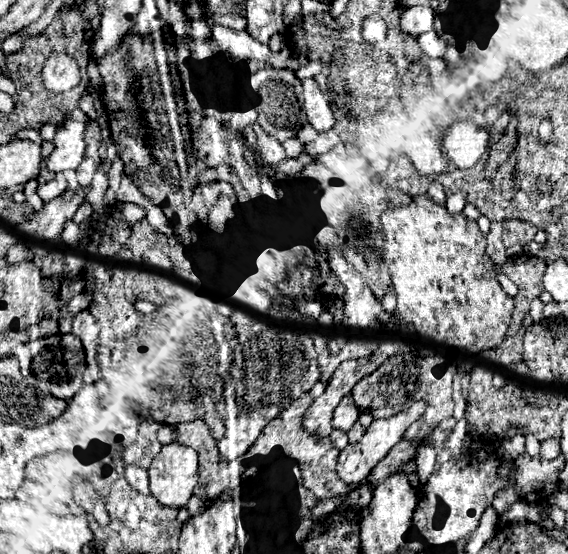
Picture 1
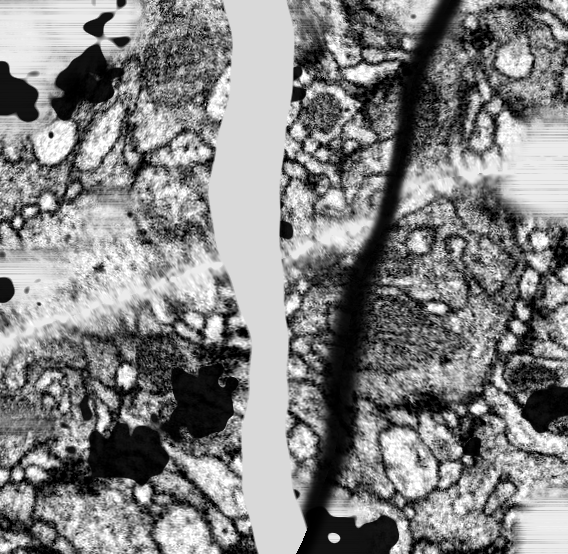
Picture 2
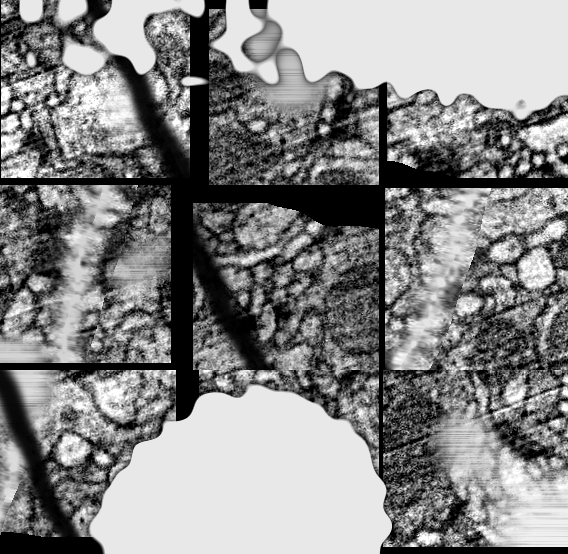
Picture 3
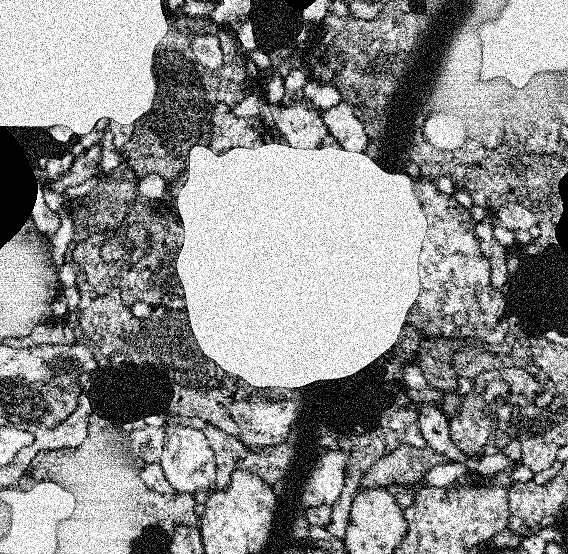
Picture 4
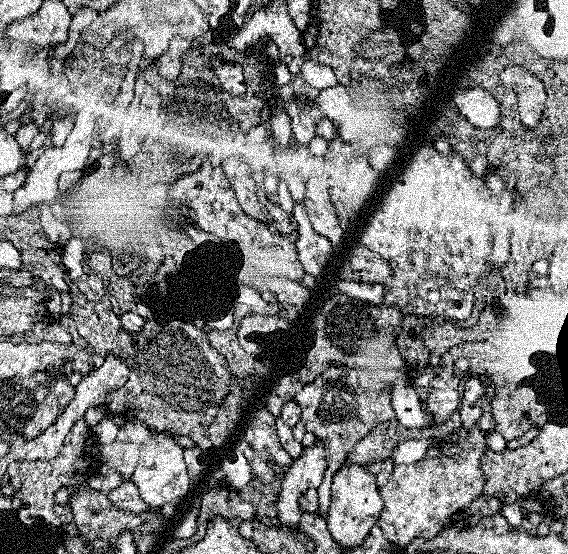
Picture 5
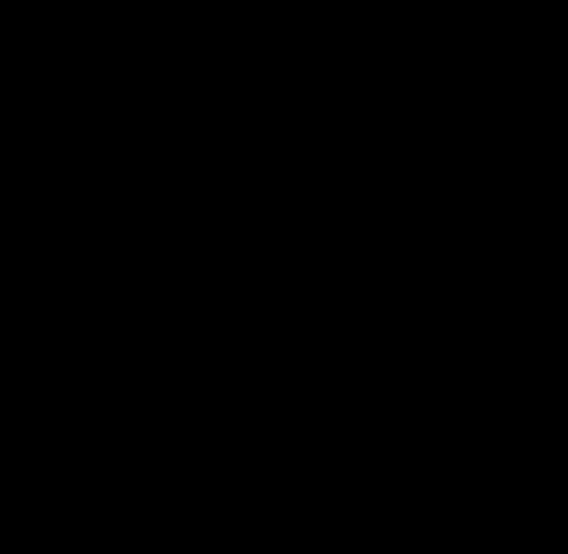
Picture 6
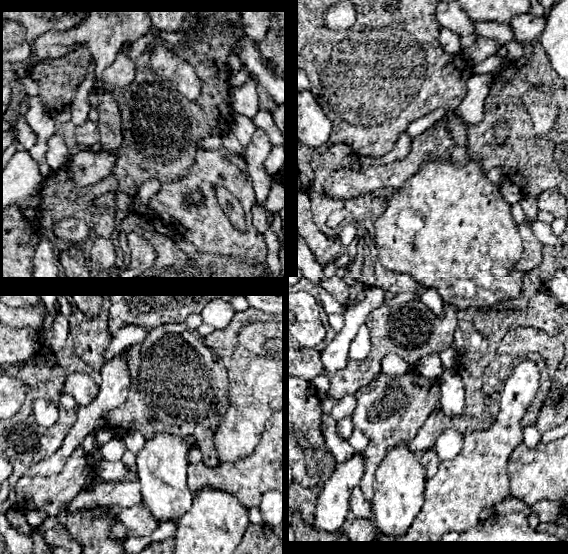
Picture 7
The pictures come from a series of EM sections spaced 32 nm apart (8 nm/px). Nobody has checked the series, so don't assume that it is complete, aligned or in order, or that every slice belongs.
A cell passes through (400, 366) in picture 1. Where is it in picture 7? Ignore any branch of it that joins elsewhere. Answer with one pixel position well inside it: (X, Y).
(390, 412)

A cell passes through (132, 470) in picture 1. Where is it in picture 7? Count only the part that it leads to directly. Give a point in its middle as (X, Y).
(139, 522)

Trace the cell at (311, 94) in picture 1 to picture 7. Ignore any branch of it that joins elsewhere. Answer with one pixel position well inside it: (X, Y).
(309, 125)

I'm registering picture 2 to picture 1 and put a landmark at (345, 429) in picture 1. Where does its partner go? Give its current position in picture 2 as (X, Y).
(301, 461)

